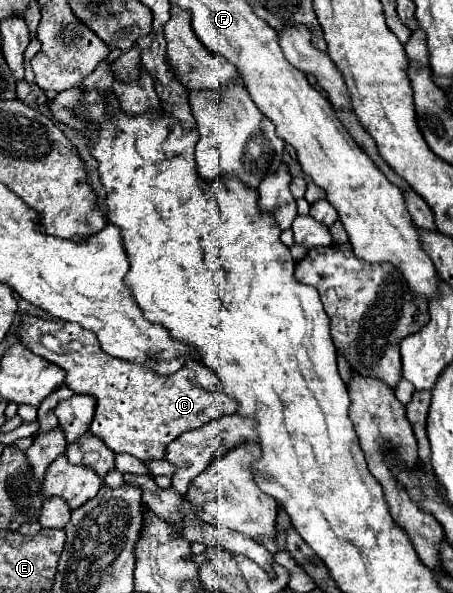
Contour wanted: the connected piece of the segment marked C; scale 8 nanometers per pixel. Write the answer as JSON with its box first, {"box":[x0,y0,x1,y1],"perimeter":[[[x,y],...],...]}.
{"box":[16,313,238,461],"perimeter":[[[28,313],[20,315],[20,325],[16,327],[16,337],[32,353],[62,367],[66,371],[66,385],[74,393],[96,397],[96,413],[94,413],[94,421],[90,425],[90,433],[96,435],[98,439],[102,439],[108,445],[108,449],[114,453],[130,453],[130,455],[138,457],[140,461],[164,459],[166,445],[170,441],[174,441],[178,435],[182,435],[188,429],[198,429],[216,417],[230,415],[238,407],[238,403],[234,399],[230,399],[228,395],[226,395],[226,399],[222,399],[224,391],[220,391],[216,373],[210,367],[204,367],[204,363],[200,363],[196,359],[188,359],[184,363],[184,367],[180,371],[176,371],[174,375],[158,375],[154,371],[152,361],[132,363],[132,361],[124,361],[124,359],[104,353],[100,349],[96,335],[82,329],[80,325],[62,321],[54,323],[54,321],[46,321],[46,319],[28,315]]]}

